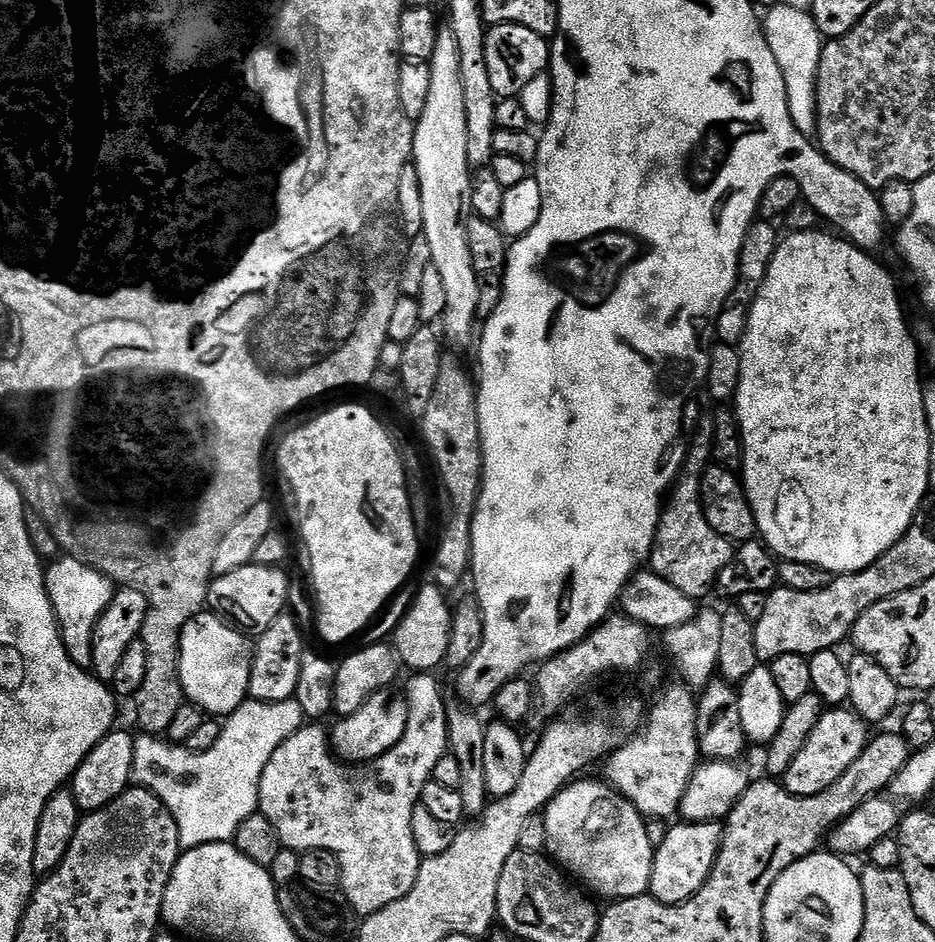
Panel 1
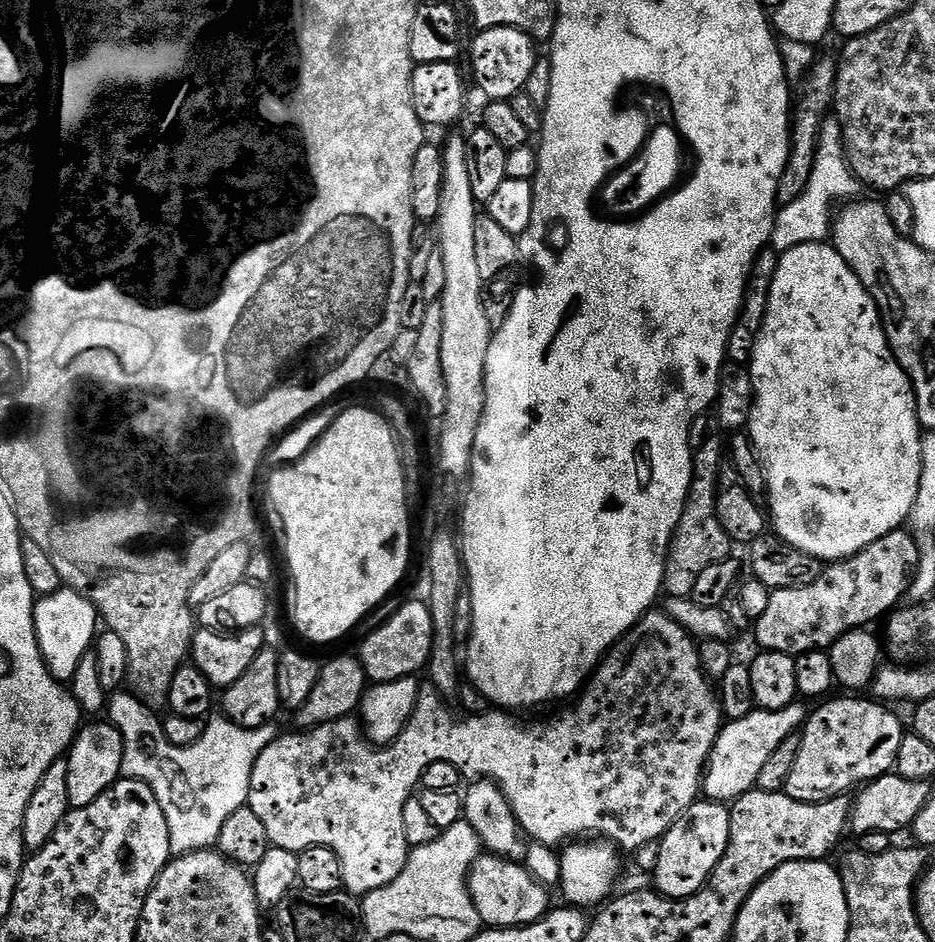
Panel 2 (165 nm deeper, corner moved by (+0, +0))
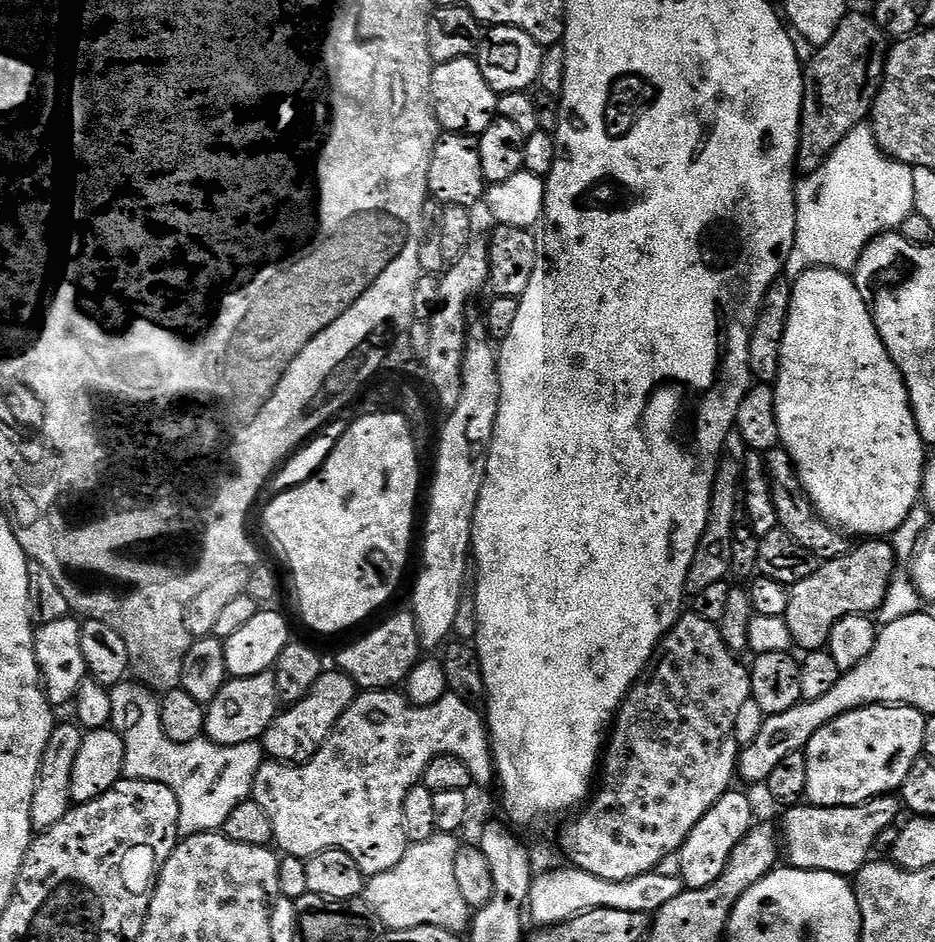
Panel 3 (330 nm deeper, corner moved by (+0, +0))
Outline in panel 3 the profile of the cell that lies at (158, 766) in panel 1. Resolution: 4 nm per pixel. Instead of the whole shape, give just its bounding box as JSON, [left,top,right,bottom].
[111,682,266,837]

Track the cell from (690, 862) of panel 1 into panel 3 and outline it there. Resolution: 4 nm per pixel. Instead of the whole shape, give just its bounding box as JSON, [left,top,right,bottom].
[680,790,752,889]

